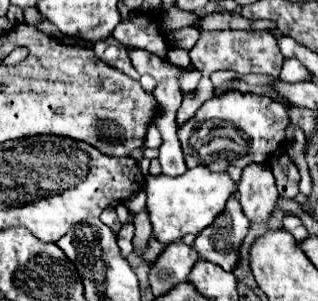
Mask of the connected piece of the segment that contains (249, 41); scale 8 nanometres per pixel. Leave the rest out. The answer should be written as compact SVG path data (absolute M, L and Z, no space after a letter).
M203 30L197 44L191 48L191 64L197 68L207 82L213 70L233 70L237 74L269 74L279 76L283 66L283 54L279 58L277 38L267 30Z

